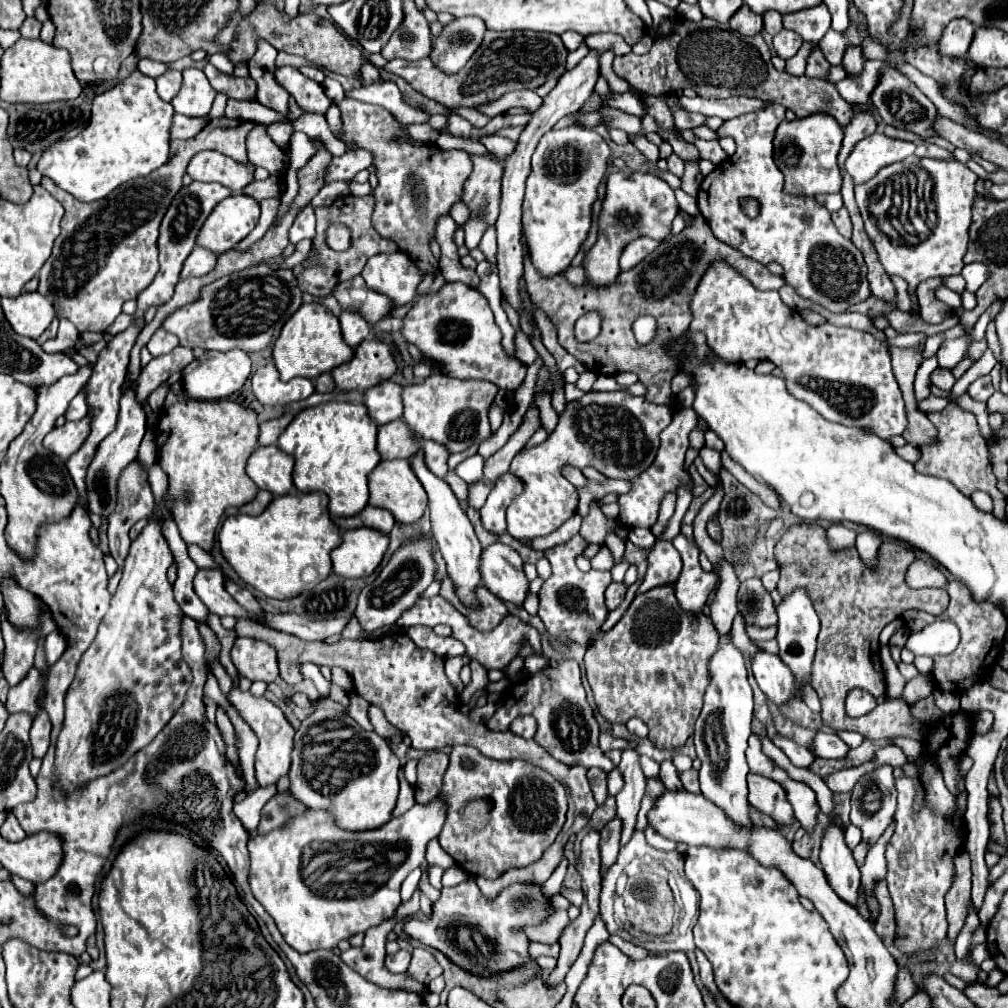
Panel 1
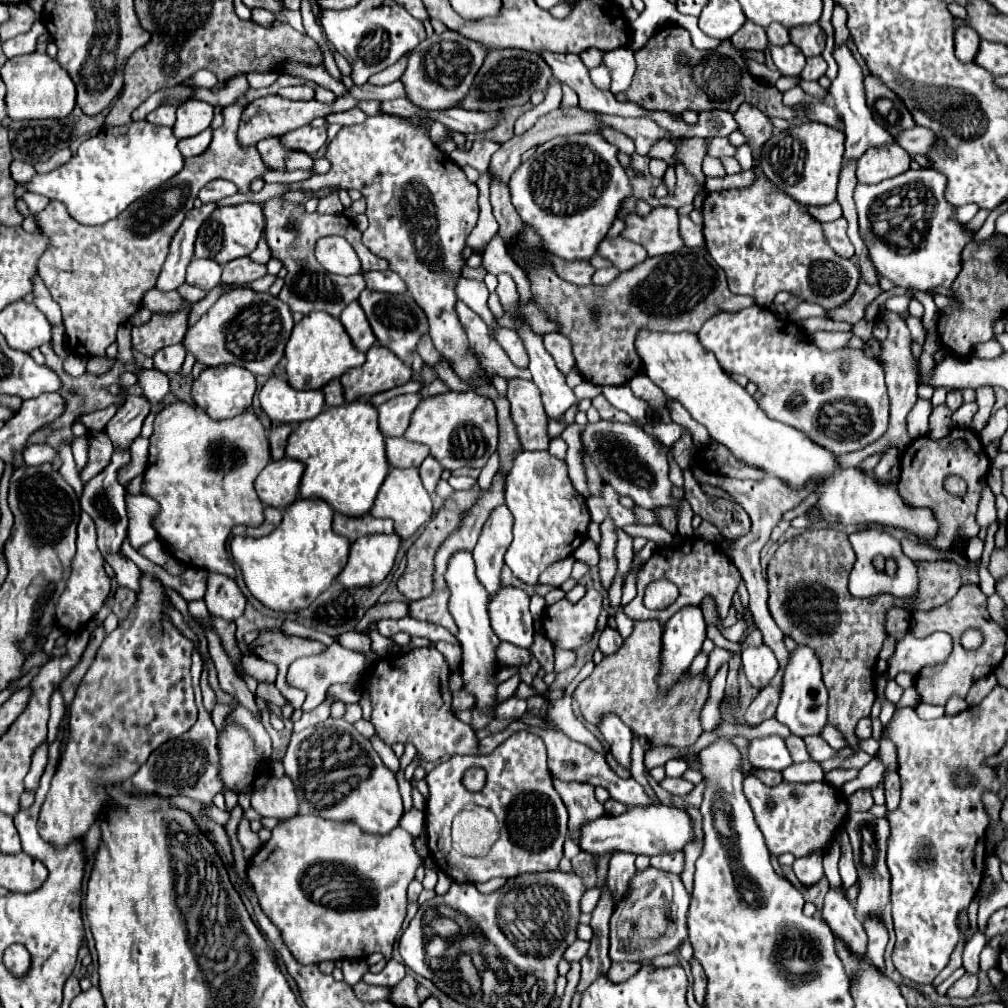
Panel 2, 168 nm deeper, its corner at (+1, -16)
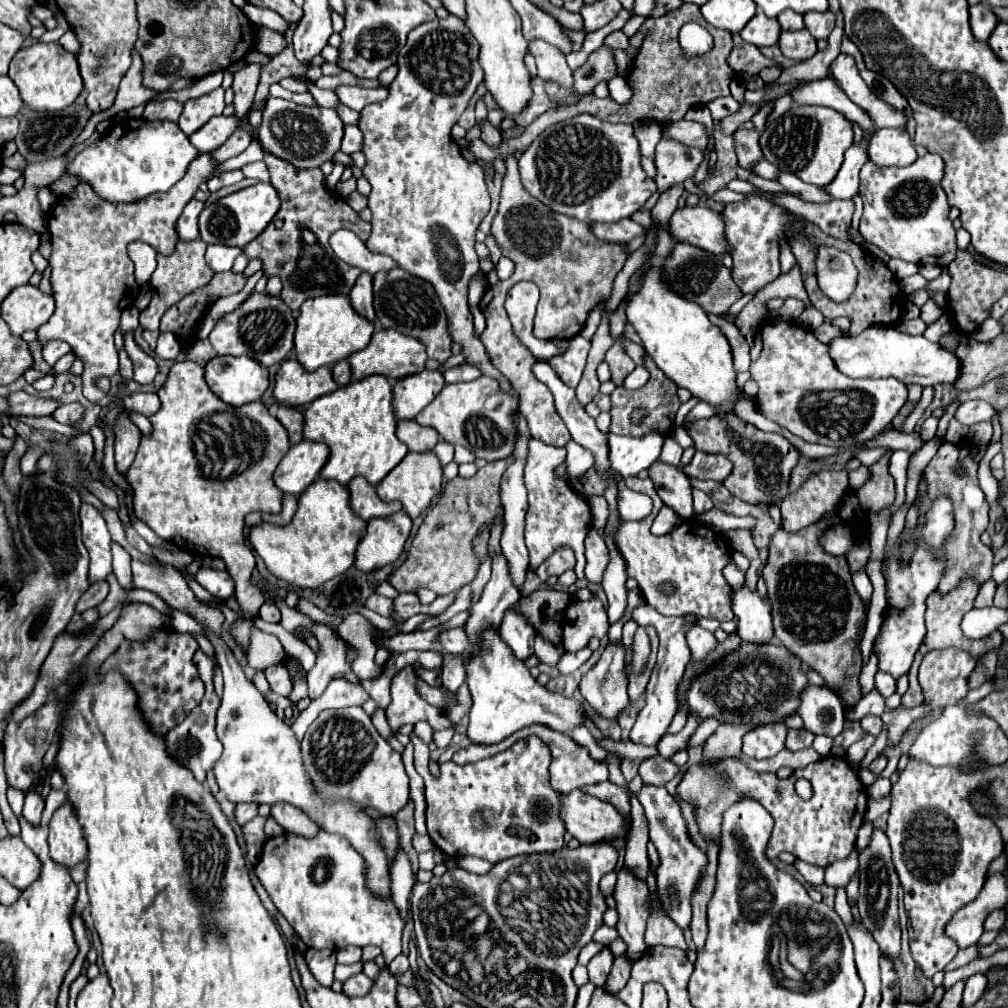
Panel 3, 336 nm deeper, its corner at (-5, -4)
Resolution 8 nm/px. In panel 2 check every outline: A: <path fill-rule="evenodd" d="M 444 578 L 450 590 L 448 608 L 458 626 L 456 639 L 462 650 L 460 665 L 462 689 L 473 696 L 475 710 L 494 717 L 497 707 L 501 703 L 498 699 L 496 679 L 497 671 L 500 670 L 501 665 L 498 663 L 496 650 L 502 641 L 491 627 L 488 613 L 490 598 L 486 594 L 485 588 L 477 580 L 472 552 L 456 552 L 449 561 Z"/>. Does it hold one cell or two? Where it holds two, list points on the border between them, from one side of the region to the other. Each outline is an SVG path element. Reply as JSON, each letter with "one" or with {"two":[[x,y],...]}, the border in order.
{"A":"one"}

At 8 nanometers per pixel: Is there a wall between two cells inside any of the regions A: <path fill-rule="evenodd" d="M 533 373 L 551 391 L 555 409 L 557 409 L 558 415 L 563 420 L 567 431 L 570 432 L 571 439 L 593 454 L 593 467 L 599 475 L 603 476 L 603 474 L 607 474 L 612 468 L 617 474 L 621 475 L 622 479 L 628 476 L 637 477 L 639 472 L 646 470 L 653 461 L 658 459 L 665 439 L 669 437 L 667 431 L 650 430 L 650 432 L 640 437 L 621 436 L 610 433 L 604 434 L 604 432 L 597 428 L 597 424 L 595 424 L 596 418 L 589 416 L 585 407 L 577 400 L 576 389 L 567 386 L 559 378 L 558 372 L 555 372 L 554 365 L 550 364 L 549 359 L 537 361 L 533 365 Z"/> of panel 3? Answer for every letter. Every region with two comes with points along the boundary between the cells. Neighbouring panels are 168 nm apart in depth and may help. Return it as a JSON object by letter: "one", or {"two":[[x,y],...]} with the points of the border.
{"A":{"two":[[608,434],[608,460],[611,467]]}}

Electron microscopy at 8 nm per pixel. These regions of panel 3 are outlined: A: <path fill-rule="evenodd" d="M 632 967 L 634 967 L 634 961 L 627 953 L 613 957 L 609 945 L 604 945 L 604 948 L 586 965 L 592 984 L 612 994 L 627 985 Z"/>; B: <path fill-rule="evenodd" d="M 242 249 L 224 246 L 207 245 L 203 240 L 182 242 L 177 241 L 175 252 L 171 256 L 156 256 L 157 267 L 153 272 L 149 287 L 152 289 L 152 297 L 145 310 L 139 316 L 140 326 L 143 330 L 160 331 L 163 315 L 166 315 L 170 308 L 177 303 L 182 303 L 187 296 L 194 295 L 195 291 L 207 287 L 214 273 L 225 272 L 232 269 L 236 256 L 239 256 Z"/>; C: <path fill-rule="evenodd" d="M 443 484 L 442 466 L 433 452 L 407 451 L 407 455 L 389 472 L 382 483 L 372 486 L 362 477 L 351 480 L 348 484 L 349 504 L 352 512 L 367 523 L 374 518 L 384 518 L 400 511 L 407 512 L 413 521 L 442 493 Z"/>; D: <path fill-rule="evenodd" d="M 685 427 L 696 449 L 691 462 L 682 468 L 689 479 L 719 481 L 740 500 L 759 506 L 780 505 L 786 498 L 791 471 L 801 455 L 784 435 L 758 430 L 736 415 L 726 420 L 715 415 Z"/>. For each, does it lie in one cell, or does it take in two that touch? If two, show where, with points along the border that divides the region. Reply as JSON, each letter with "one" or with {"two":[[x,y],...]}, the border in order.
{"A":{"two":[[614,957],[611,968],[607,973],[604,987]]},"B":{"two":[[208,245],[203,257],[207,266],[214,272]]},"C":{"two":[[376,486],[375,490],[380,499],[387,502],[396,500],[401,505],[402,510]]},"D":{"two":[[696,451],[720,452],[731,462],[730,473],[722,483]]}}

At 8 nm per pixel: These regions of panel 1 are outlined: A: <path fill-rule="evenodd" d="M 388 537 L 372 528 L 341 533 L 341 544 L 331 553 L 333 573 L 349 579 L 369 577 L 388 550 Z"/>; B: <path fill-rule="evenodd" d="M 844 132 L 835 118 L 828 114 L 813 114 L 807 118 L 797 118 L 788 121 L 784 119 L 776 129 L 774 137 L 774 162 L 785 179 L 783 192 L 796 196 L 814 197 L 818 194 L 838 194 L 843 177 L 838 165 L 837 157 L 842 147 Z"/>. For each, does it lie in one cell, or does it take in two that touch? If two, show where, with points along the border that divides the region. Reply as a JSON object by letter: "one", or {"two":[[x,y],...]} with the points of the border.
{"A":"one","B":"one"}

